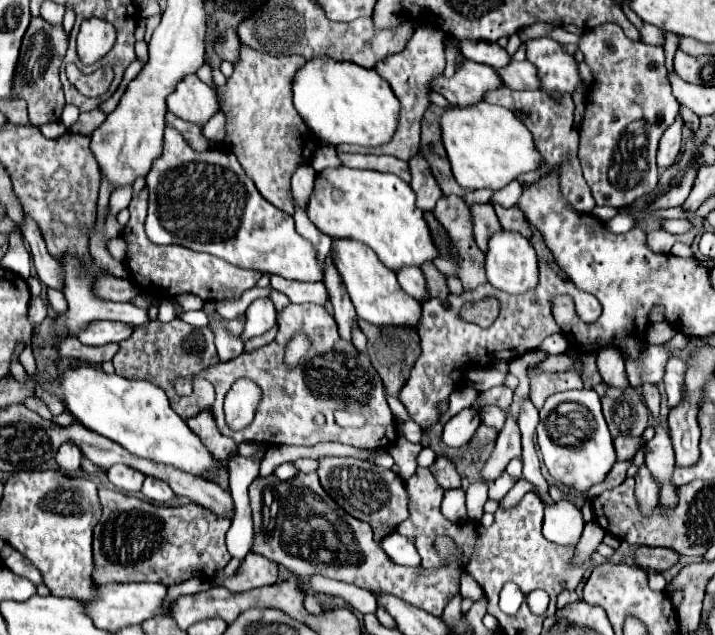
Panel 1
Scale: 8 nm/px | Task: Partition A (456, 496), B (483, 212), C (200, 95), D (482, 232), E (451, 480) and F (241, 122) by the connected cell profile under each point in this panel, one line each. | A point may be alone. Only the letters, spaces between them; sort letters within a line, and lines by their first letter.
A
B D
C
E
F

